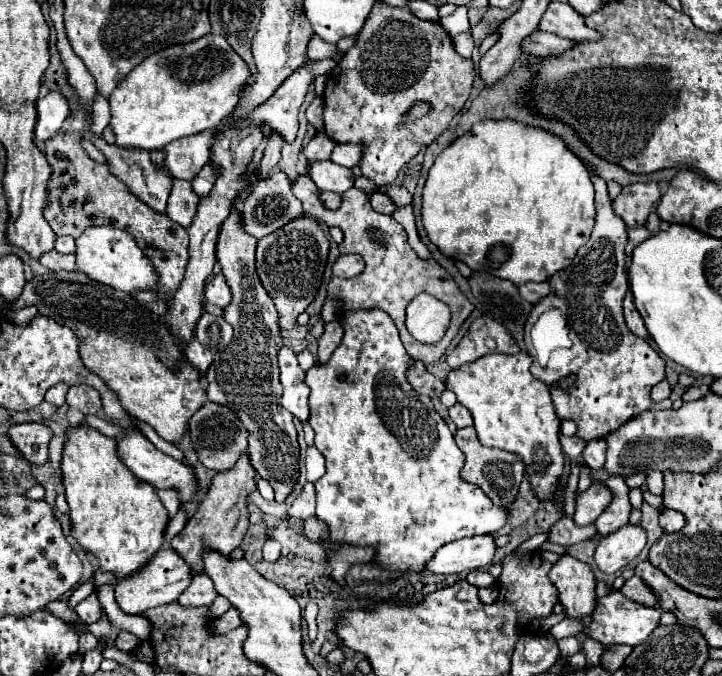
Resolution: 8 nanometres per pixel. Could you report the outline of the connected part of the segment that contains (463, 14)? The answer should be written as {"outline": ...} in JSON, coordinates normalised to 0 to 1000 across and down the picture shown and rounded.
{"outline":[[[645,9],[634,10],[627,22],[622,25],[614,25],[611,31],[611,40],[625,52],[625,55],[633,55],[639,49],[652,49],[652,37],[650,37],[648,12]]]}

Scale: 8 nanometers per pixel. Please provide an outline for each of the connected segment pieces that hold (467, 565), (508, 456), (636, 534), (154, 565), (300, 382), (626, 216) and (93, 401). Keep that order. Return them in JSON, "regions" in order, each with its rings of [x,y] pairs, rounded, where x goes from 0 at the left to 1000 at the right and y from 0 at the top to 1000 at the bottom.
{"regions":[[[[661,791],[644,794],[627,803],[614,806],[600,830],[589,839],[594,848],[641,848],[655,842],[669,842],[680,836],[683,821],[688,815],[683,791]]],[[[644,632],[644,635],[633,635],[630,641],[630,652],[636,658],[636,664],[644,670],[647,685],[641,691],[639,706],[644,706],[644,712],[663,717],[666,723],[672,723],[672,729],[680,735],[683,744],[688,747],[702,747],[708,750],[713,741],[713,732],[719,726],[722,709],[727,703],[727,685],[722,682],[722,676],[716,676],[716,670],[705,670],[705,667],[694,667],[694,664],[677,664],[669,661],[661,649],[661,641],[655,632]]],[[[866,777],[830,800],[824,812],[824,833],[835,848],[855,848],[874,833],[893,806],[893,783],[888,777]]],[[[229,809],[206,830],[201,842],[159,865],[159,886],[173,907],[190,910],[209,898],[242,889],[265,865],[265,859],[267,854],[262,854],[262,836],[256,836],[256,830],[251,830],[251,824],[245,824],[245,818],[240,818],[237,809]]],[[[392,513],[386,519],[386,546],[389,546],[389,570],[392,570],[389,599],[400,611],[406,611],[414,623],[425,623],[428,620],[428,602],[425,602],[428,575],[422,570],[422,549],[414,543],[406,516]]],[[[877,271],[863,277],[857,291],[849,297],[849,312],[866,327],[871,339],[891,336],[913,294],[916,283],[910,271]]],[[[104,570],[93,581],[93,599],[109,605],[115,614],[134,614],[143,605],[140,584],[123,570]]]]}

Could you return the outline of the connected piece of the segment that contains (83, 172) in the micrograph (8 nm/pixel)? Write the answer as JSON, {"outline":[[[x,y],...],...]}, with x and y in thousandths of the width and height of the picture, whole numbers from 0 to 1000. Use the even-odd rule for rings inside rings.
{"outline":[[[76,200],[62,212],[62,232],[71,244],[71,268],[65,274],[65,303],[62,303],[62,324],[68,327],[71,339],[79,348],[98,348],[109,351],[112,339],[126,333],[148,333],[159,339],[173,339],[184,345],[190,362],[206,380],[220,419],[217,419],[217,439],[229,448],[240,442],[248,428],[248,416],[256,410],[256,392],[262,389],[262,348],[259,342],[234,327],[231,318],[215,315],[212,309],[201,306],[179,280],[162,268],[145,241],[132,241],[109,214],[112,203],[104,200]]]}

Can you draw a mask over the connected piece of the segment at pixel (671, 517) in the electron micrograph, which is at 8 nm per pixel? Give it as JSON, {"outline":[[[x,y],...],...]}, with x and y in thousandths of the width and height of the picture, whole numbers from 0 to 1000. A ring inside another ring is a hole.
{"outline":[[[921,753],[916,759],[916,768],[913,768],[913,777],[921,788],[935,788],[935,786],[943,786],[943,780],[949,777],[949,765],[940,759],[940,756],[932,756],[932,753]]]}

